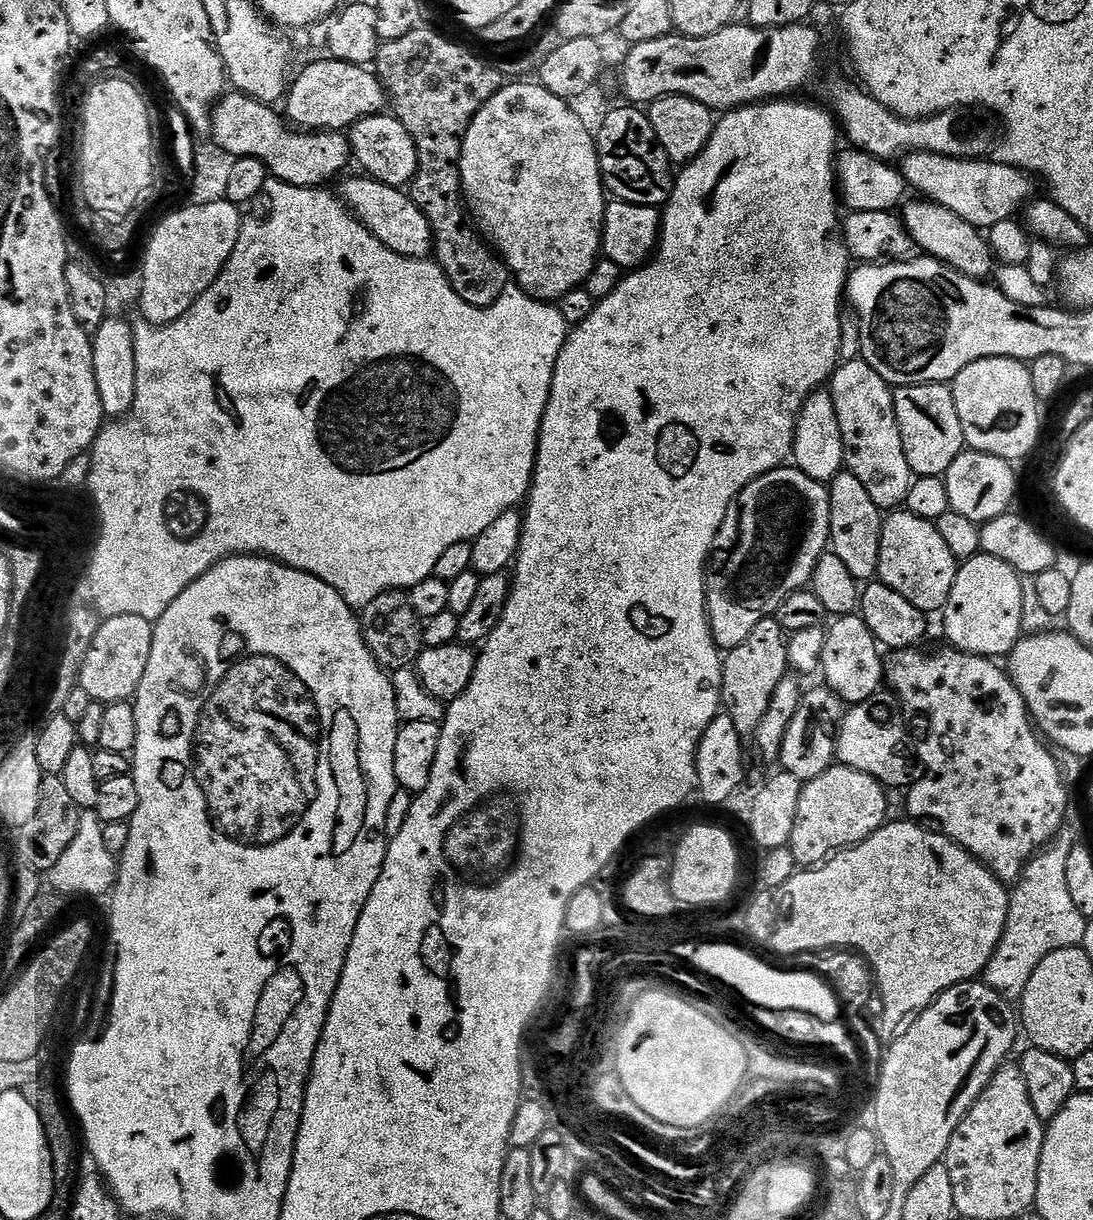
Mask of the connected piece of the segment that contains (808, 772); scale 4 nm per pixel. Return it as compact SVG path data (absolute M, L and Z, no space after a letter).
M819 686L805 691L802 702L798 706L798 714L794 714L794 722L790 722L790 730L786 730L786 742L782 742L782 754L778 764L783 771L794 774L802 782L818 778L827 768L833 767L836 760L836 734L844 721L846 705L840 697L835 696L826 686Z

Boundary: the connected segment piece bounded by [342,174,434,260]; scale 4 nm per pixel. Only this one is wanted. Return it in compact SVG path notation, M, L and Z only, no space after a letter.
M367 174L352 176L344 184L342 199L351 208L353 215L367 226L378 238L378 242L385 244L394 254L402 254L418 258L431 257L434 252L430 222L422 210L412 200L411 195L403 188L386 186L382 182L372 179Z

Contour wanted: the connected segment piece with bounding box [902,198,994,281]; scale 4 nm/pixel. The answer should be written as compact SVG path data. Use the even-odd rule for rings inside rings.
M912 199L903 205L902 219L913 245L921 253L942 261L946 266L966 274L971 280L987 281L994 272L994 257L987 235L981 229L970 226L970 222L958 218L958 214L946 210L946 206L938 206L933 200Z

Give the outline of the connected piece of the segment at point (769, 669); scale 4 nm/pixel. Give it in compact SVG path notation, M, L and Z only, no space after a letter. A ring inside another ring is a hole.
M769 618L754 626L750 638L746 638L742 646L727 649L720 691L722 708L740 731L741 737L751 737L752 732L758 730L758 722L762 714L766 714L766 706L770 706L770 697L774 695L778 682L789 675L789 637L789 633L784 631L776 619Z

